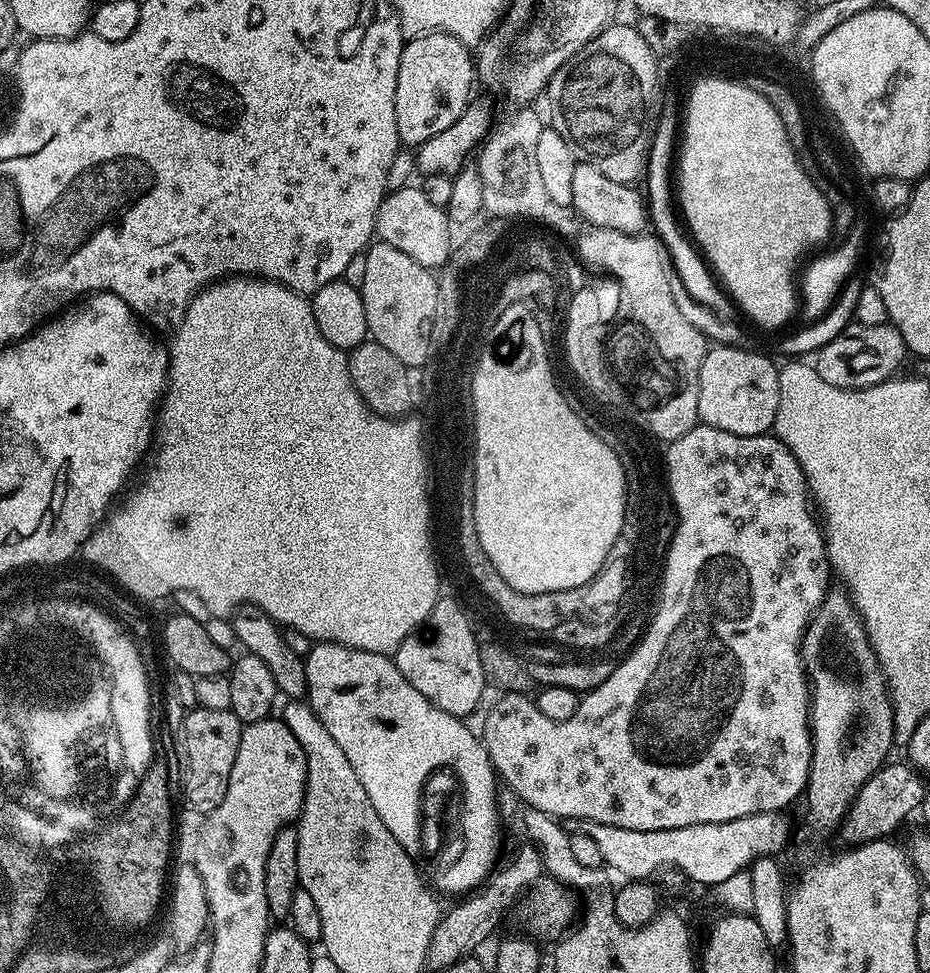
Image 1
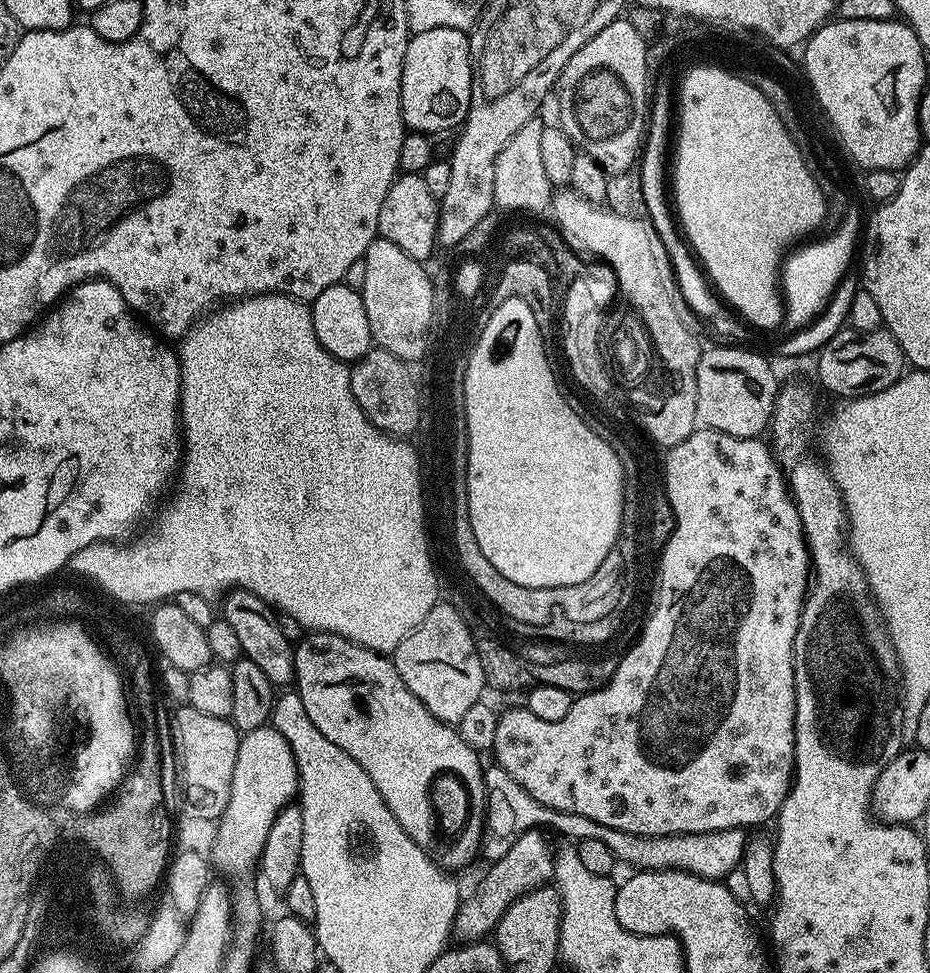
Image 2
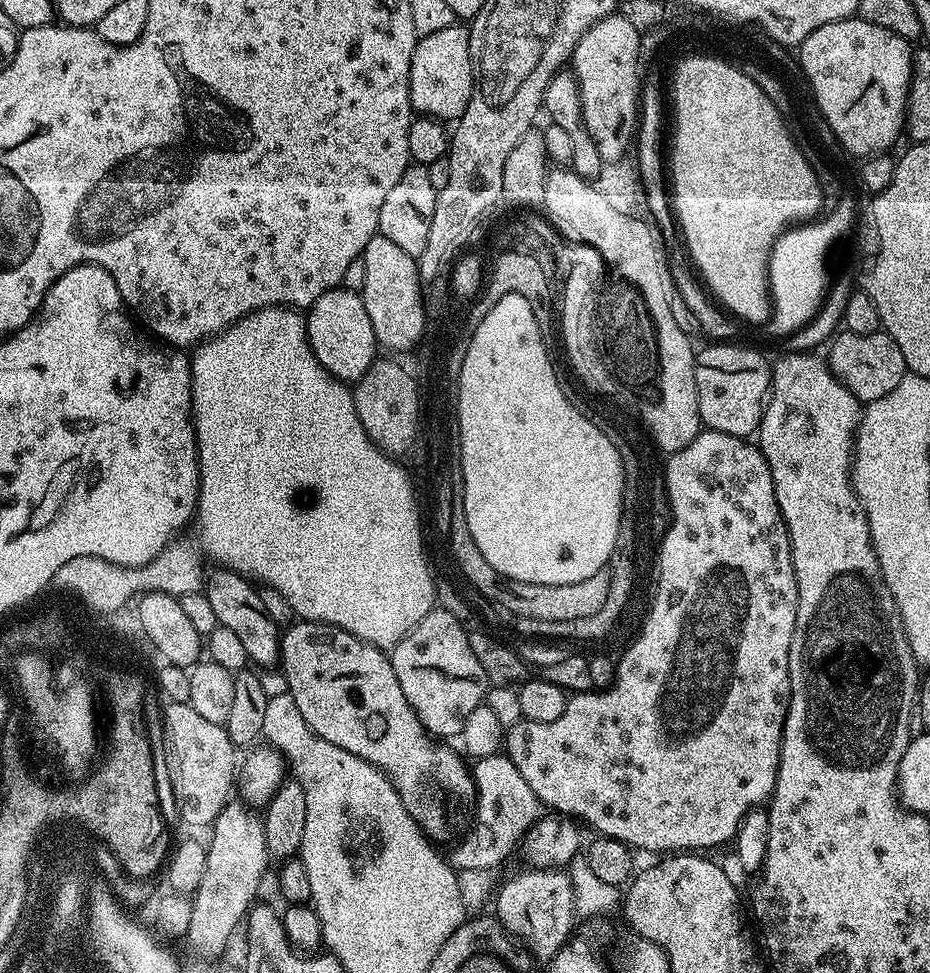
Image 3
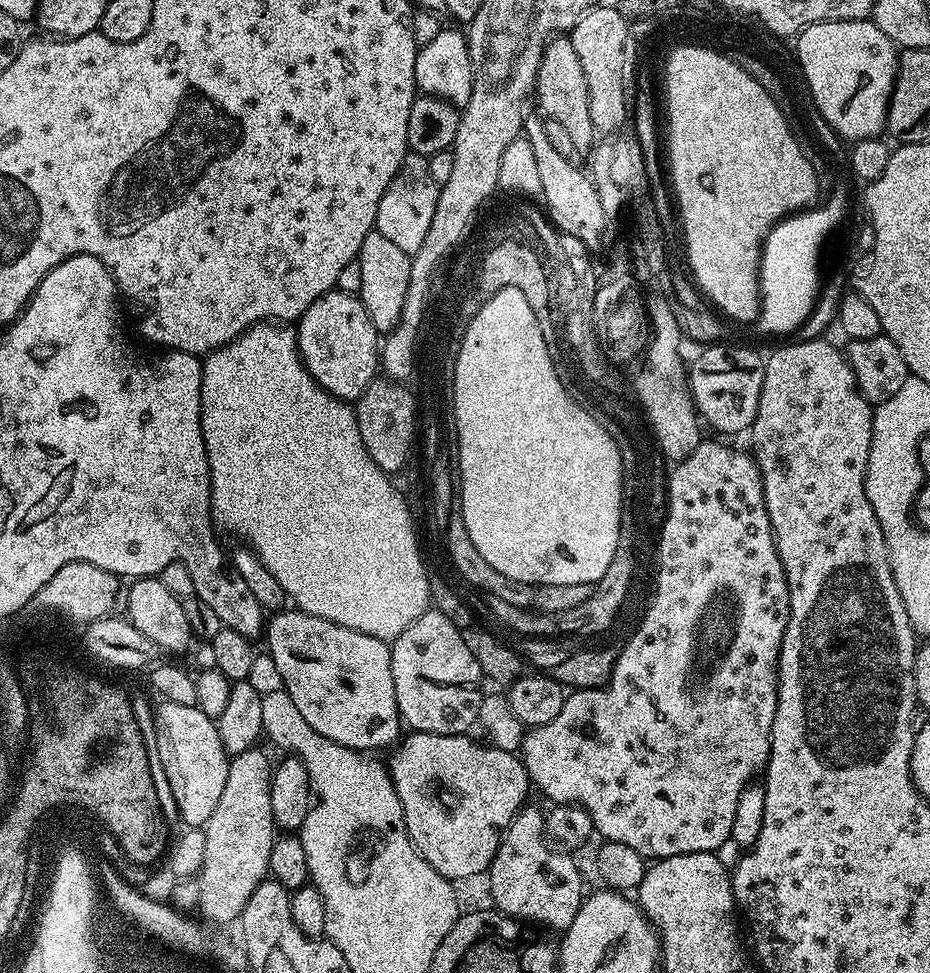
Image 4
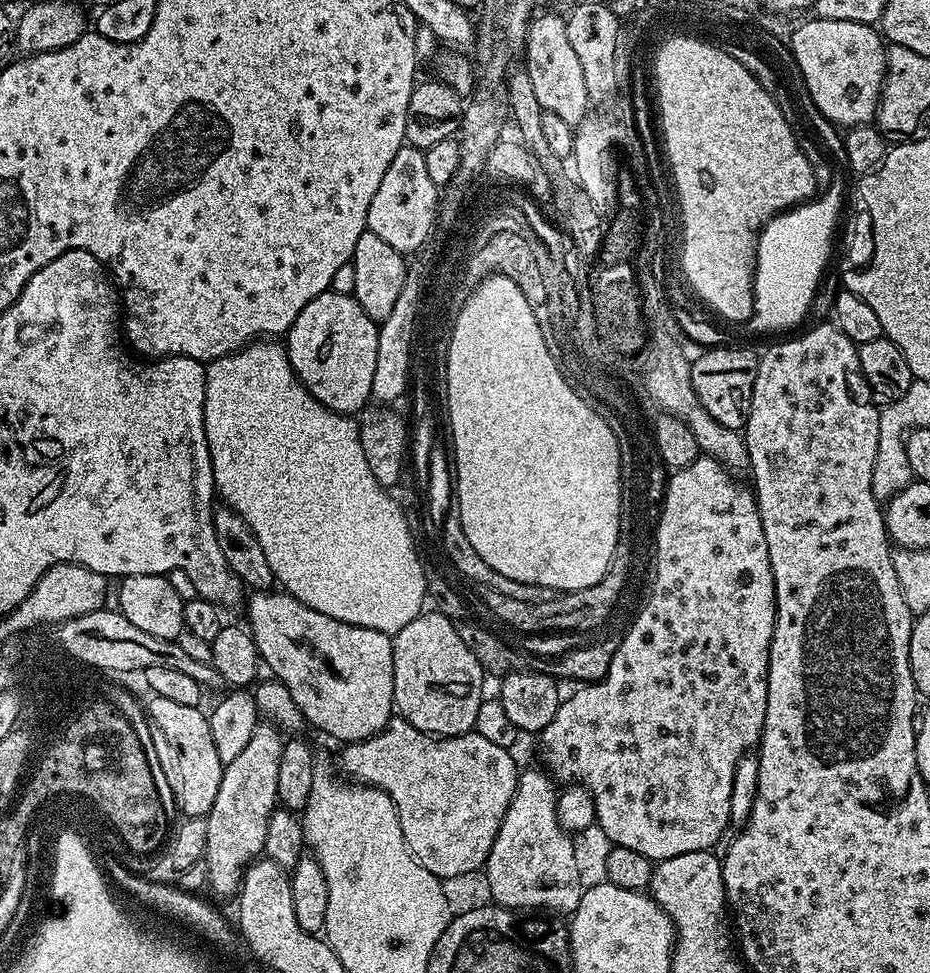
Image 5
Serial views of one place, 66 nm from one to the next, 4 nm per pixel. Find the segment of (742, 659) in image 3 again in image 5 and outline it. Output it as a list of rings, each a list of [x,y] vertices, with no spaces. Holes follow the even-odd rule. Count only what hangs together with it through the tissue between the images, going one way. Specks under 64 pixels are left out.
[[[702,454],[694,462],[690,462],[690,466],[675,469],[667,477],[667,488],[664,490],[664,501],[660,509],[660,520],[656,526],[654,575],[651,577],[651,587],[647,593],[647,600],[642,604],[639,612],[636,613],[635,619],[629,625],[624,635],[624,640],[618,646],[617,652],[613,654],[613,658],[609,662],[606,677],[597,680],[595,683],[585,683],[583,686],[577,687],[577,692],[569,700],[568,697],[561,699],[560,708],[554,714],[550,726],[546,726],[538,734],[540,752],[544,755],[542,764],[550,773],[553,781],[559,782],[564,786],[582,784],[585,788],[588,788],[596,803],[596,824],[605,831],[610,844],[617,848],[625,848],[626,850],[638,850],[638,854],[642,854],[645,858],[653,862],[659,862],[666,858],[674,858],[678,854],[706,852],[714,848],[719,836],[730,826],[730,786],[734,786],[734,766],[738,766],[740,759],[749,750],[755,749],[759,745],[760,735],[764,729],[764,719],[766,718],[766,690],[768,689],[768,655],[770,654],[770,642],[772,641],[772,631],[774,630],[774,622],[776,621],[776,583],[774,582],[774,570],[770,570],[770,550],[766,550],[766,534],[762,530],[762,518],[758,514],[755,491],[751,487],[739,488],[732,481],[732,476],[733,473],[725,468],[723,464],[719,464],[714,457]]]

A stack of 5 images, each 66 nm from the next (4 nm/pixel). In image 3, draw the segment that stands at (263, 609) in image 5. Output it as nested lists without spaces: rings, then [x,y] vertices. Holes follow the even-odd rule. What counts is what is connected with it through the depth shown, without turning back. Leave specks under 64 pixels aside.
[[[300,620],[283,629],[280,638],[279,667],[284,667],[286,691],[294,698],[302,718],[326,742],[334,742],[334,746],[342,746],[342,750],[350,750],[358,758],[370,762],[375,768],[387,776],[388,781],[396,787],[406,810],[416,819],[416,823],[425,831],[436,831],[442,817],[442,801],[434,793],[440,784],[451,786],[453,790],[472,790],[475,788],[473,773],[469,765],[464,765],[465,757],[455,748],[447,748],[447,743],[433,738],[420,725],[414,710],[406,702],[406,694],[402,694],[402,686],[398,686],[398,674],[394,674],[394,666],[386,655],[385,649],[376,648],[358,639],[332,624],[317,624],[315,620]]]

